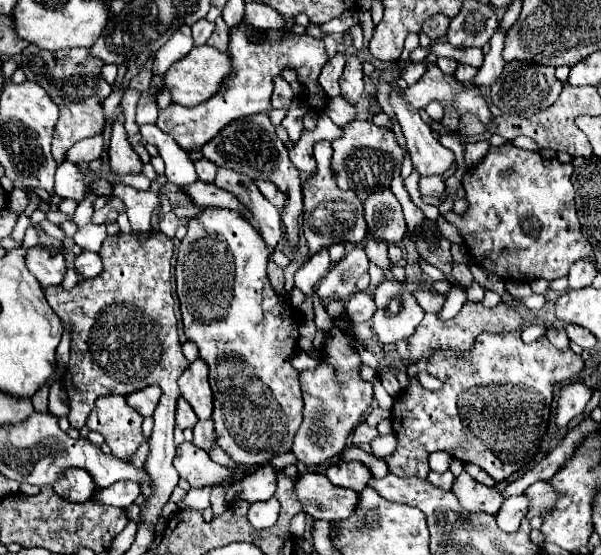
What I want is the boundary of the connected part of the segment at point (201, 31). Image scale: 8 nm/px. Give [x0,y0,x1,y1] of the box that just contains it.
[191,18,215,46]

